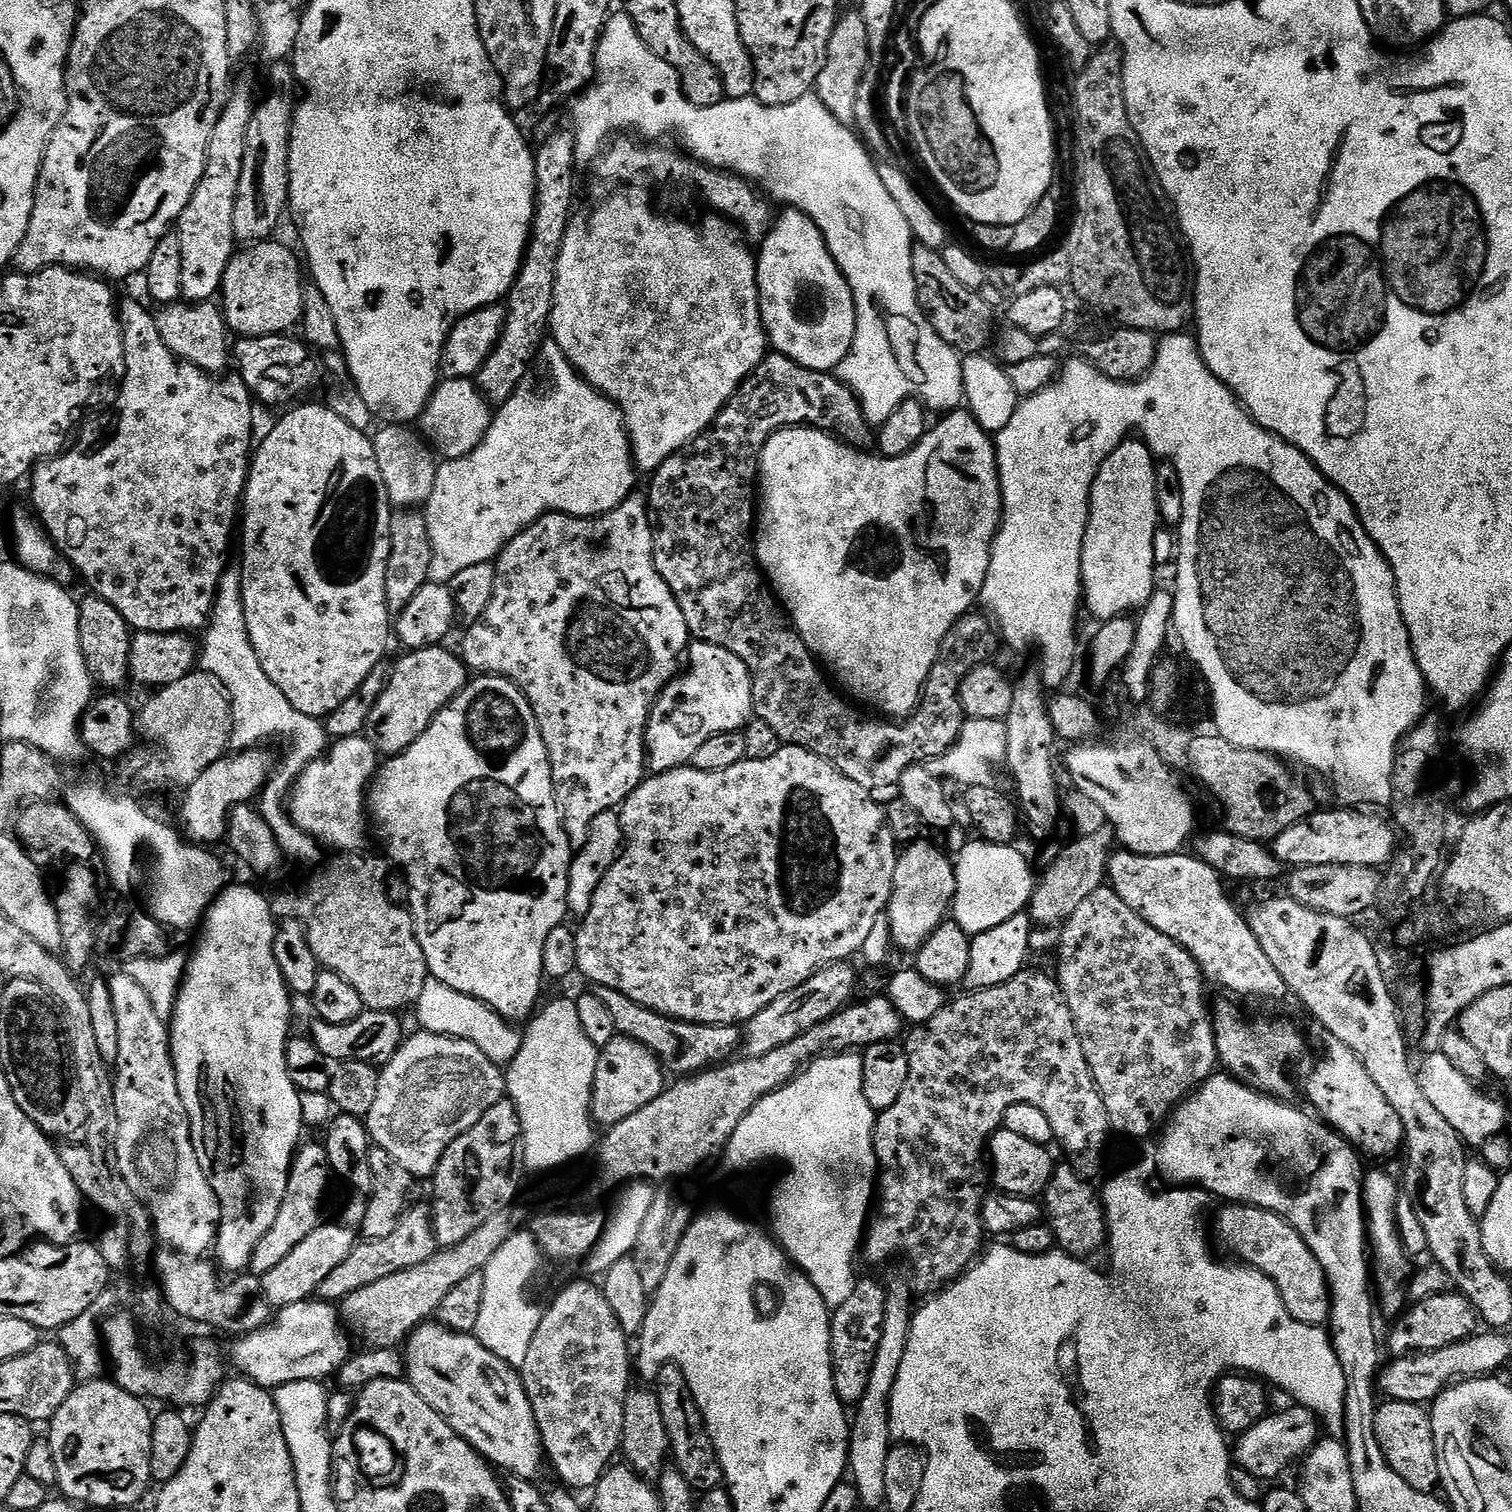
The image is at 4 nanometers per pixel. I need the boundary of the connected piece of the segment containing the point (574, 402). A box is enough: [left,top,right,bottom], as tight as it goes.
[426,338,638,584]

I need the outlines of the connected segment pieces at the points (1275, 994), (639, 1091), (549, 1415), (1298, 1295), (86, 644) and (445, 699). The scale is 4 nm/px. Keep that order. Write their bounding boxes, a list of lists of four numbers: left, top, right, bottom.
[[1107,850,1289,1000],[592,1034,665,1126],[519,1280,634,1489],[1216,1203,1330,1326],[78,594,133,690],[367,646,468,758]]

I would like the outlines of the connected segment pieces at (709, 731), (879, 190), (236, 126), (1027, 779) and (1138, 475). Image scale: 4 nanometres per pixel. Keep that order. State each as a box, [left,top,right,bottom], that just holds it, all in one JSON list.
[[647,642,754,773],[570,10,965,426],[174,79,257,302],[1004,670,1058,840],[1080,438,1161,621]]

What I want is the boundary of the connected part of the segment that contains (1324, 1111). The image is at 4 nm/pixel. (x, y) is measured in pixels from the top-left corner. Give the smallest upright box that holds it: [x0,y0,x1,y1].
[1304,1036,1404,1157]

